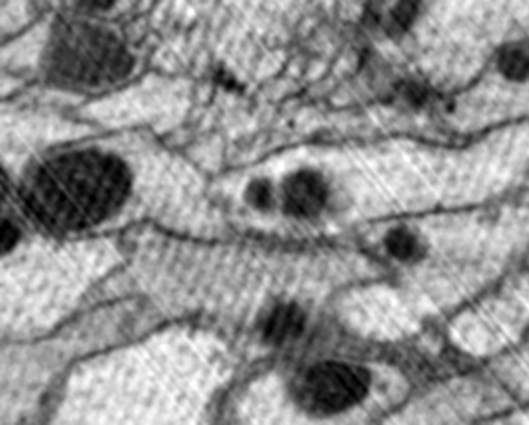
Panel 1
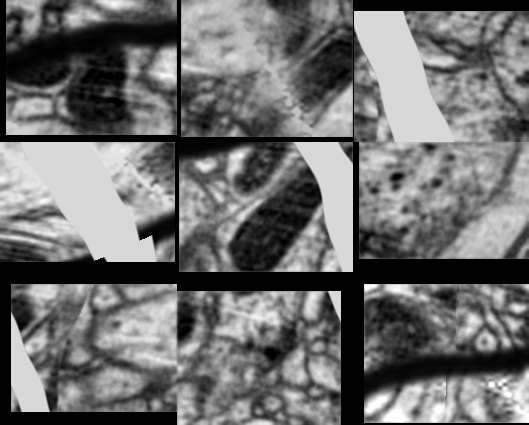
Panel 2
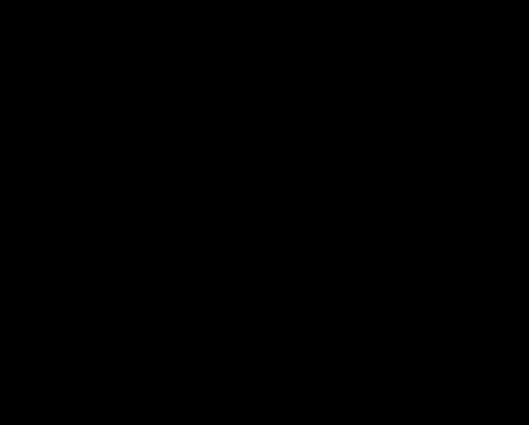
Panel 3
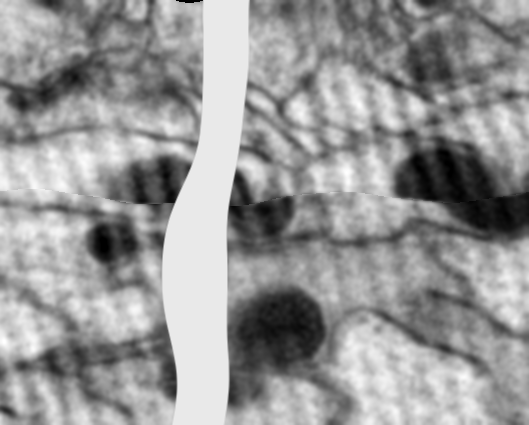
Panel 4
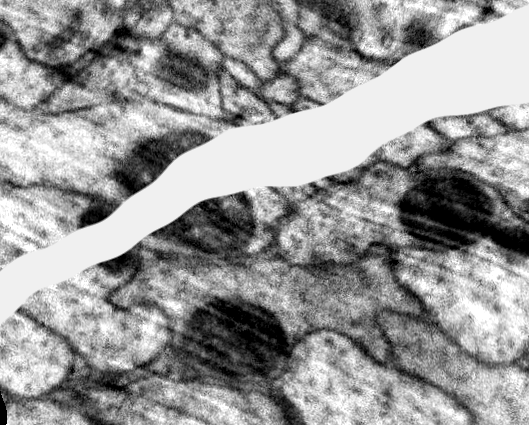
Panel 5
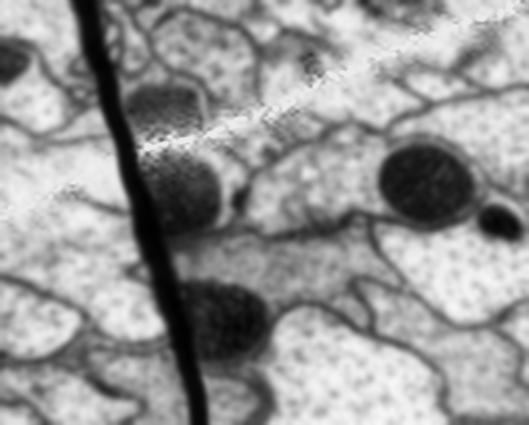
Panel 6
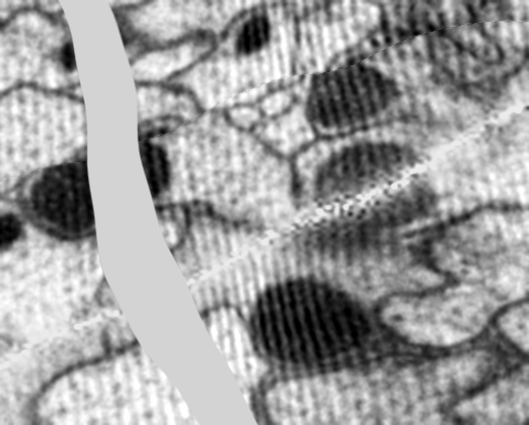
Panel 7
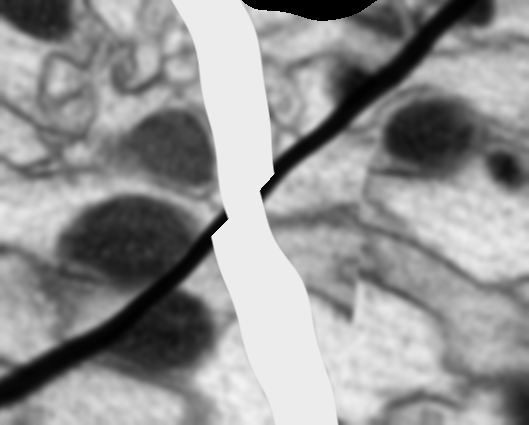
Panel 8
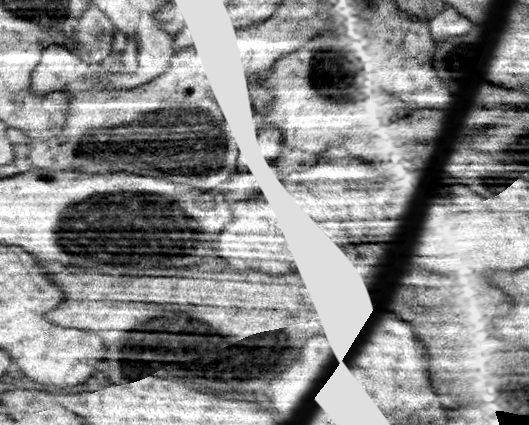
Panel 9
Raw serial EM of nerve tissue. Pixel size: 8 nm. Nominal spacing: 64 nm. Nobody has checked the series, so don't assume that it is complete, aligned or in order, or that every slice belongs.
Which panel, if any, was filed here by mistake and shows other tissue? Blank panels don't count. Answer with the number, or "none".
2

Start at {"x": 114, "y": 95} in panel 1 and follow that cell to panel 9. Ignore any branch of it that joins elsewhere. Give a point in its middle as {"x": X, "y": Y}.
{"x": 327, "y": 93}

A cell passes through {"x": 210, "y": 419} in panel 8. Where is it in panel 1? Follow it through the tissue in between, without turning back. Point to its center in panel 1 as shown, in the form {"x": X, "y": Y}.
{"x": 146, "y": 406}

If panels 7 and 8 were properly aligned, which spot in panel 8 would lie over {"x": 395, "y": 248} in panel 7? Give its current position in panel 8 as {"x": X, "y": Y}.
{"x": 104, "y": 292}

